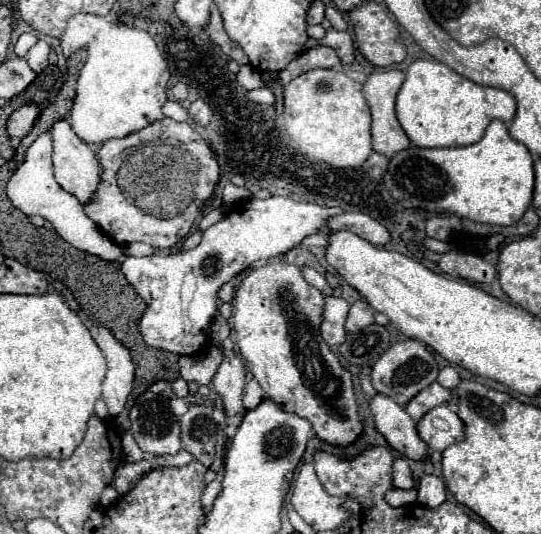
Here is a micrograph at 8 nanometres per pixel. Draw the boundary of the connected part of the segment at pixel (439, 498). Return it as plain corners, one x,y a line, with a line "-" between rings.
424,476
418,482
418,502
428,508
436,508
446,500
446,486
438,476

